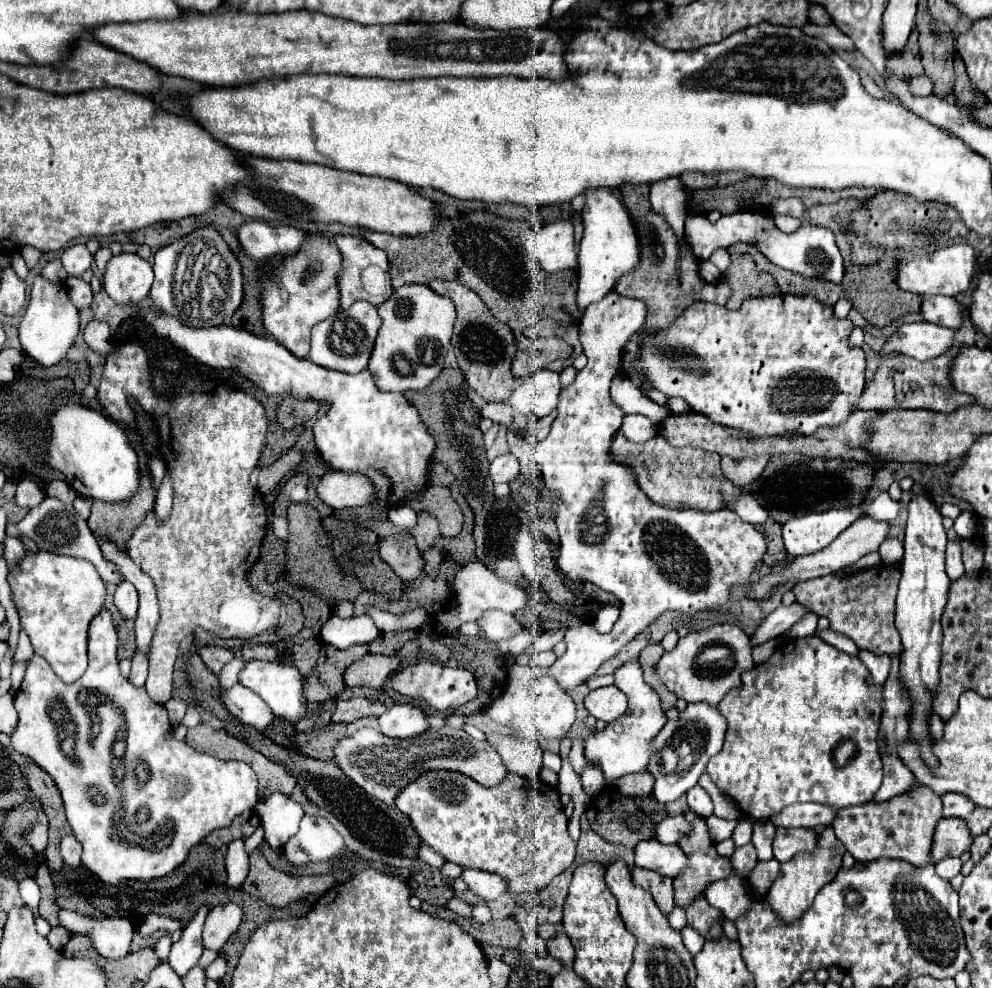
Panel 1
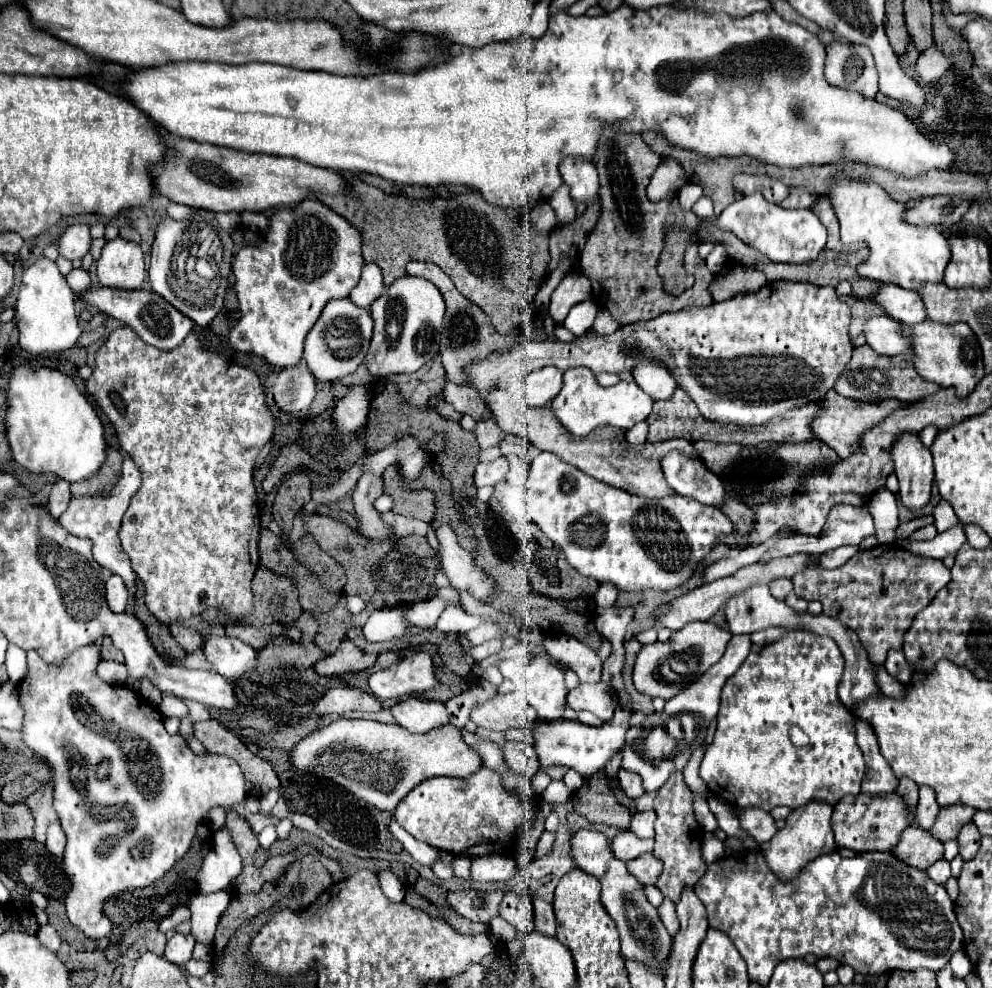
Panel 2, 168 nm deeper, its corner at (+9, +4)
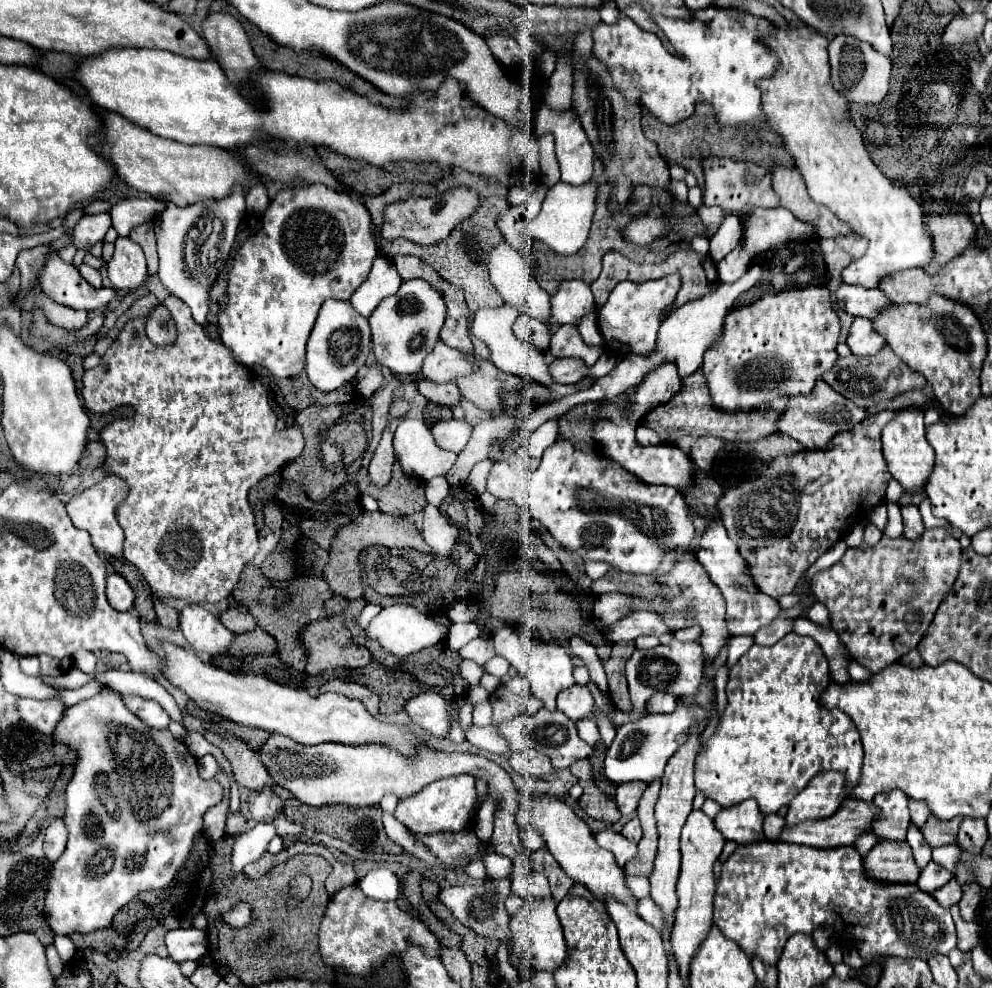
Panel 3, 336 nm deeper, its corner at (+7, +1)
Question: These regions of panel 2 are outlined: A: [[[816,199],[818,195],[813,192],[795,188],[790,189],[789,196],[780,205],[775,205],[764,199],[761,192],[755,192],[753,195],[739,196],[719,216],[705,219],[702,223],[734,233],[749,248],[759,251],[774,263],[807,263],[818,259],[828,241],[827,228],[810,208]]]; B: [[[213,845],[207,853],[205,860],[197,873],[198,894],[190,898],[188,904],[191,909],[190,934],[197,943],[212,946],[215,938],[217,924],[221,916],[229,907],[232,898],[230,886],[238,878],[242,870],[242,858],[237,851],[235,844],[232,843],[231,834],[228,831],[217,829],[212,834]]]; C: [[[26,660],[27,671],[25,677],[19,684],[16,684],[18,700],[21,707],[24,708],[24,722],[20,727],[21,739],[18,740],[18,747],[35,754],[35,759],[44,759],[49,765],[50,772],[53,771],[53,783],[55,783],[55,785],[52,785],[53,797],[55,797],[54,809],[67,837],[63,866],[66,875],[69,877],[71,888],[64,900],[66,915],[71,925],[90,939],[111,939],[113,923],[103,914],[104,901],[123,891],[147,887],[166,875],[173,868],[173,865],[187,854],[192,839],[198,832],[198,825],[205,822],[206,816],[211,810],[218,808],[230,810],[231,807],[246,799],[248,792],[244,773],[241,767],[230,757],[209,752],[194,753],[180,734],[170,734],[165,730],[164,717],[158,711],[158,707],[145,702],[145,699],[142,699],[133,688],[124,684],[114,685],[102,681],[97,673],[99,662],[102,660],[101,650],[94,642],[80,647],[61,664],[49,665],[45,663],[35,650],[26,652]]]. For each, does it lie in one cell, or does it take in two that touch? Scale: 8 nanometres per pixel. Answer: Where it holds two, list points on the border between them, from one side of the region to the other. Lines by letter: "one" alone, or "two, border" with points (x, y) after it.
A: two, border (779, 206), (789, 209), (809, 208)
B: two, border (229, 889), (221, 889), (210, 894), (199, 893)
C: one

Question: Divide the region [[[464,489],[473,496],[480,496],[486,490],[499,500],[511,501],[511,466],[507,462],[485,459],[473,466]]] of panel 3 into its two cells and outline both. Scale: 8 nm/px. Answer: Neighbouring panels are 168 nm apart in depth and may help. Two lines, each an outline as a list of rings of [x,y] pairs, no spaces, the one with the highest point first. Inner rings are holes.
[[[495,458],[485,459],[473,466],[471,473],[467,477],[464,489],[469,491],[473,496],[480,496],[486,491],[486,481],[489,471],[493,467]]]
[[[495,462],[489,471],[486,490],[499,500],[511,501],[511,466],[507,462]]]

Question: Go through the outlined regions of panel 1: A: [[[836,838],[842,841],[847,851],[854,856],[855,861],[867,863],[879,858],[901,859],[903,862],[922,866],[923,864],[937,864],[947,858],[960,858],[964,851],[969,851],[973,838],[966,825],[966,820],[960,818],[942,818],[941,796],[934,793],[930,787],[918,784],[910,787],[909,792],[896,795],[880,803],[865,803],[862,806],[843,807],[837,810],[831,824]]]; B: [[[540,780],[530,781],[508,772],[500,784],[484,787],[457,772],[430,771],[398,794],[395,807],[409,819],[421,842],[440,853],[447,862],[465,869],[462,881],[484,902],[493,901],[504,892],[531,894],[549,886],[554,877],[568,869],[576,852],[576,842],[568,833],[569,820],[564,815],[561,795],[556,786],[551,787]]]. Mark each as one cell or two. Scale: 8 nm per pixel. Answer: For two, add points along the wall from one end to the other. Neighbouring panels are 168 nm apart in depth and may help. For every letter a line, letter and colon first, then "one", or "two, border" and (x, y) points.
A: two, border (941, 818), (935, 824), (931, 836), (929, 854), (932, 862)
B: two, border (465, 870), (467, 868), (478, 868), (496, 872), (506, 881), (507, 891)

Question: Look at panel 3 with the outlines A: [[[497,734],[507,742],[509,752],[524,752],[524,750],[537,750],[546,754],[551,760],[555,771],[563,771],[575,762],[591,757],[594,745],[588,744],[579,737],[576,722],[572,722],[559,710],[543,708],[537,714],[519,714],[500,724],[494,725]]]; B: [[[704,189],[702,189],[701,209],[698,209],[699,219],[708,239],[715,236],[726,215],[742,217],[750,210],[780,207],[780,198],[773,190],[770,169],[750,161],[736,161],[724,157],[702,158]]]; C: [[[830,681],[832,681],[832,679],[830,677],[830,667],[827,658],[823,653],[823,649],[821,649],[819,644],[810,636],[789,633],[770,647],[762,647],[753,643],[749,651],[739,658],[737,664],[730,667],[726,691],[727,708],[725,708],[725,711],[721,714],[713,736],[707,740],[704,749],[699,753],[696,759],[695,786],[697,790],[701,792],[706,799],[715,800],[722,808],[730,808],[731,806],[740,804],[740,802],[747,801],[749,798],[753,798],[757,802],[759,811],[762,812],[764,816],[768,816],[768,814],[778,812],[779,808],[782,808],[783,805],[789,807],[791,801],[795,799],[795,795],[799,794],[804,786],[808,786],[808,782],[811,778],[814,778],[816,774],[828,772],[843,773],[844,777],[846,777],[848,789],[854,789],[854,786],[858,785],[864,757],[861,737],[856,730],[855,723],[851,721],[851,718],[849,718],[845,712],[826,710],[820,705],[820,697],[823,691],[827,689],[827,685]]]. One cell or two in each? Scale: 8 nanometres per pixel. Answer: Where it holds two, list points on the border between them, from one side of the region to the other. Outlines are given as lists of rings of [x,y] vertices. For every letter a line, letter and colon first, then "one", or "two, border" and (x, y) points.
A: one
B: two, border (703, 205), (718, 205), (726, 214)
C: one

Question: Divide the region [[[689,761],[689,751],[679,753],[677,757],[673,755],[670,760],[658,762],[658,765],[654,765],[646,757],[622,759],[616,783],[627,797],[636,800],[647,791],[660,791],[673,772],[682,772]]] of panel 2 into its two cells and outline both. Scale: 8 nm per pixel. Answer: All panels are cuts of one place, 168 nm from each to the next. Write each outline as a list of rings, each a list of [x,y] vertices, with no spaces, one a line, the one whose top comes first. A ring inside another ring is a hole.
[[[689,751],[679,753],[672,758],[654,765],[646,757],[644,759],[622,759],[621,768],[637,773],[642,778],[642,786],[645,792],[655,793],[665,786],[673,772],[682,772],[689,762]]]
[[[622,768],[618,773],[616,783],[627,797],[636,800],[645,793],[640,775],[632,773],[632,771],[626,771]]]

